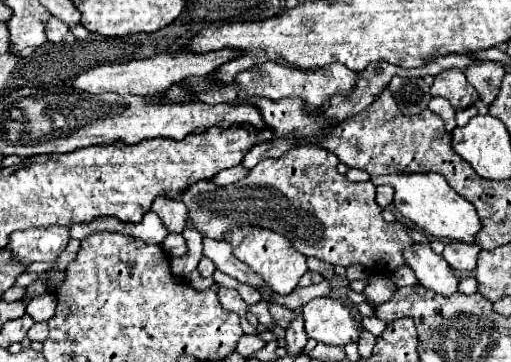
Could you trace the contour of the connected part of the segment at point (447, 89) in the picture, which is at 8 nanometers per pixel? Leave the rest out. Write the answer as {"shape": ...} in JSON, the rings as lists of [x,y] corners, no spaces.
{"shape":[[[446,69],[444,73],[438,73],[430,87],[430,95],[450,101],[456,111],[456,125],[466,125],[474,115],[488,113],[488,107],[480,101],[476,89],[458,69]]]}

